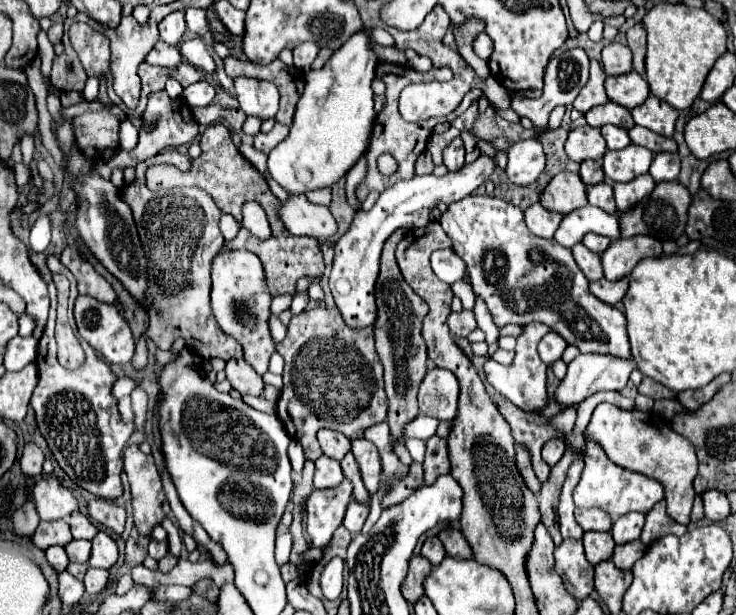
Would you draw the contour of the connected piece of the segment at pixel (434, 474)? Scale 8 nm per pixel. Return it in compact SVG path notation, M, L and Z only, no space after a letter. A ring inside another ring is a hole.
M430 437L426 441L426 457L424 457L424 485L432 485L440 475L450 473L450 461L448 461L448 449L446 441L440 441L440 437Z

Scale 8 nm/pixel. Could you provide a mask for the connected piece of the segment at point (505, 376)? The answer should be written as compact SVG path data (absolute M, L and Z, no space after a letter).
M532 323L532 325L524 325L522 327L522 335L518 337L518 345L516 345L516 357L512 361L512 365L500 365L496 361L488 361L484 365L484 373L492 387L496 391L500 391L506 399L510 399L514 405L518 405L524 411L538 411L540 407L544 407L548 403L548 395L546 395L546 365L540 361L536 345L538 341L548 333L546 325L540 323Z

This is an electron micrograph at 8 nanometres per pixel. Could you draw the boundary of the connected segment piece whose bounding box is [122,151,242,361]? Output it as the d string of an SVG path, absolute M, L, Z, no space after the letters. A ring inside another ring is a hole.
M178 151L158 153L156 157L150 157L148 161L136 165L136 179L122 189L122 199L130 205L134 213L144 251L148 255L150 293L154 295L156 305L162 309L162 315L150 313L148 337L152 337L156 347L164 351L170 349L174 339L184 337L186 345L202 359L240 359L242 347L236 343L236 339L228 337L220 329L220 325L216 325L210 309L212 261L220 253L224 243L218 227L222 213L212 197L198 187L176 187L170 193L150 191L146 187L146 169L158 163L186 163L186 171L190 169L188 155L182 155Z

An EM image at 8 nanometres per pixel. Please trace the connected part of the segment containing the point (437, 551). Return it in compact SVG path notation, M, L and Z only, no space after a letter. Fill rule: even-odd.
M428 537L422 545L422 555L432 563L432 565L440 565L440 561L446 557L444 545L438 537Z

